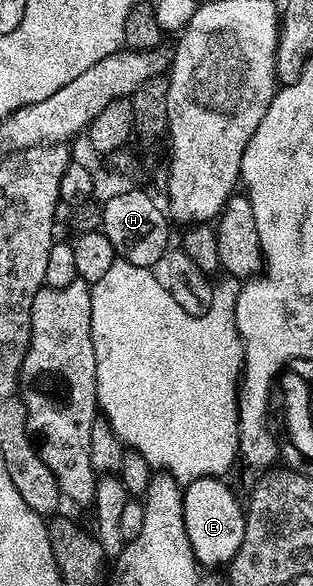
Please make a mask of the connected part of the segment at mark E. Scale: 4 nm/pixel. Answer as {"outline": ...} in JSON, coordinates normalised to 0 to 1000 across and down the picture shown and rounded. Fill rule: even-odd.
{"outline":[[[703,812],[623,816],[585,831],[581,881],[594,894],[594,915],[607,915],[607,935],[629,961],[652,969],[696,969],[738,959],[773,935],[780,920],[783,865]]]}

